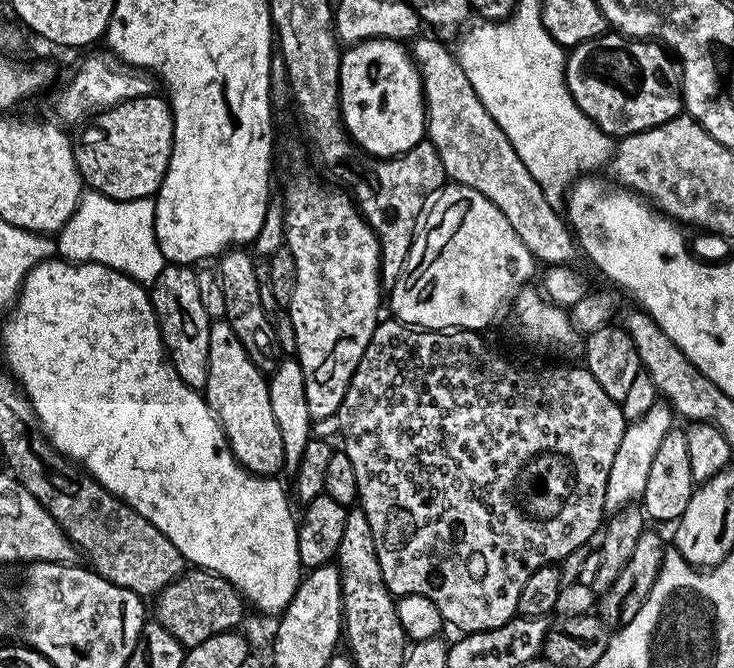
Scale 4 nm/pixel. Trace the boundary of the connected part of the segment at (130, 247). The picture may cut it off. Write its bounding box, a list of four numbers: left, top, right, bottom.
[55,191,166,286]

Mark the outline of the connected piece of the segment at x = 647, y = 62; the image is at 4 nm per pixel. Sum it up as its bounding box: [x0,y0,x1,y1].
[566,34,682,138]

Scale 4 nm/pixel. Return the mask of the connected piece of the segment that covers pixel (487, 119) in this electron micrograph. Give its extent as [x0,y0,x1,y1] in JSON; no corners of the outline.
[410,36,578,263]

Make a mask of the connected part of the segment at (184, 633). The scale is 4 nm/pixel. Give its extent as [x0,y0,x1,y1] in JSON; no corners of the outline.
[154,570,246,650]

